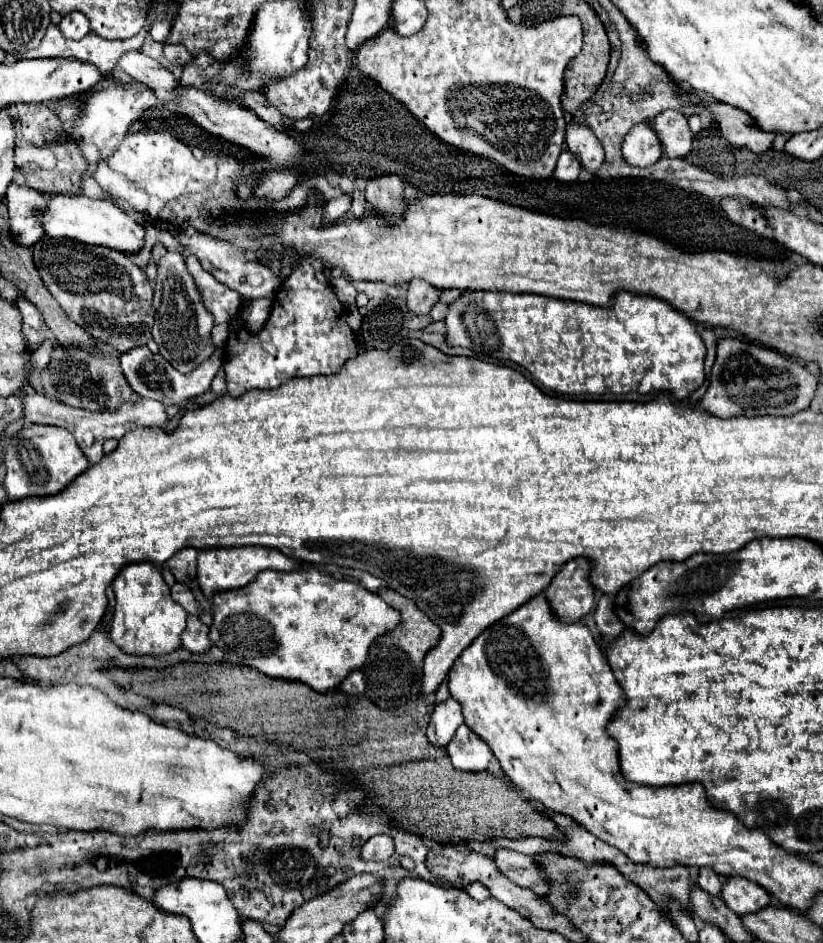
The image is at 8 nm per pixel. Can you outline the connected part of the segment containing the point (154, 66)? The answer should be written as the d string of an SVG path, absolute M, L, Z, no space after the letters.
M128 52L120 58L118 68L122 72L126 72L132 80L144 82L146 86L150 86L154 92L158 92L156 96L162 102L174 102L176 96L176 86L178 80L174 78L174 74L164 68L158 60L142 54L142 52Z

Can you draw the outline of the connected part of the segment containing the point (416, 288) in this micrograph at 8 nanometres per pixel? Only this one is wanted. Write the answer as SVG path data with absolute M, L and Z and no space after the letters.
M416 280L416 282L410 282L410 288L408 288L408 308L412 314L428 314L432 310L432 306L440 300L440 294L442 290L434 288L432 284L424 282L424 280Z

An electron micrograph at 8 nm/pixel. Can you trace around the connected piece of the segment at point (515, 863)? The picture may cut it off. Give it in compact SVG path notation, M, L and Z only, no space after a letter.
M498 850L492 858L498 866L498 870L510 878L514 884L528 888L532 892L536 892L538 896L544 896L550 892L550 880L546 878L546 874L540 870L538 862L530 856L512 852L512 850Z

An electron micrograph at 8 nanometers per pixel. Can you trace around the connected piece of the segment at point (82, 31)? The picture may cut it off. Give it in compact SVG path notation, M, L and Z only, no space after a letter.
M72 12L72 14L66 14L62 18L62 22L58 24L60 32L66 36L66 38L72 38L72 40L80 40L84 38L88 32L90 32L90 26L88 26L88 18L84 18L84 14L80 12Z

